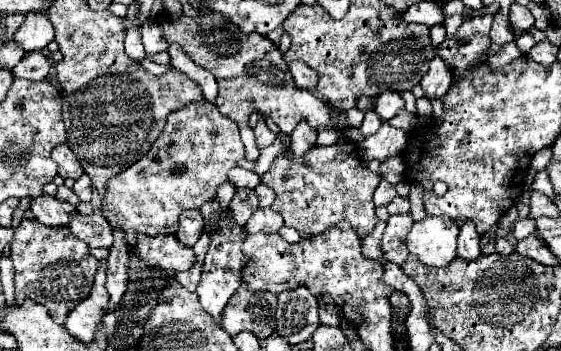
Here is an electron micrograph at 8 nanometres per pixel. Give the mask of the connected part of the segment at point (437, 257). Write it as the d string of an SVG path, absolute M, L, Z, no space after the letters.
M433 217L417 221L407 235L407 249L423 265L443 267L457 257L459 227L449 217Z

